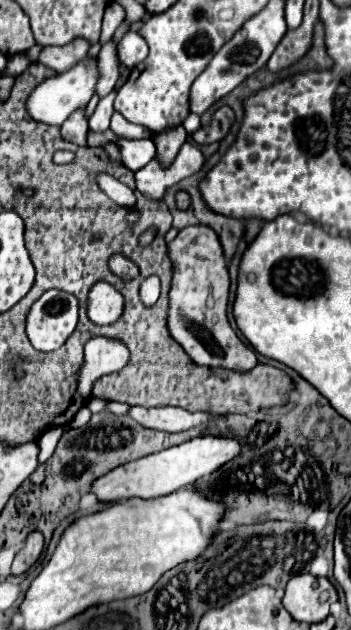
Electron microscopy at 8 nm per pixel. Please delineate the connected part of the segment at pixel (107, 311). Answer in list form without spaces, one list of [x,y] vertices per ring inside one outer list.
[[[94,284],[88,296],[88,316],[96,324],[110,324],[120,318],[124,298],[110,284]]]

